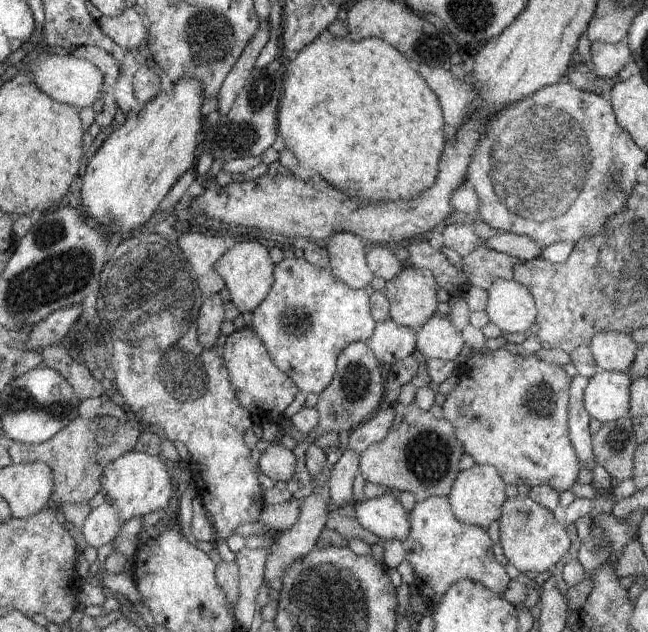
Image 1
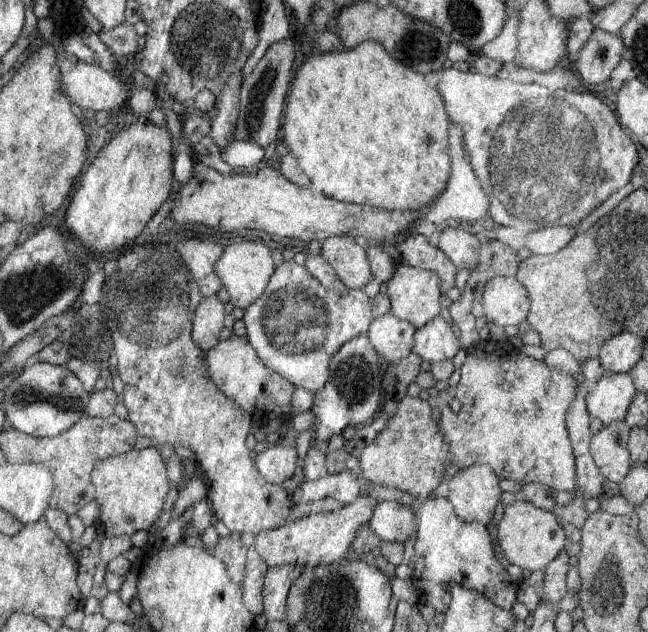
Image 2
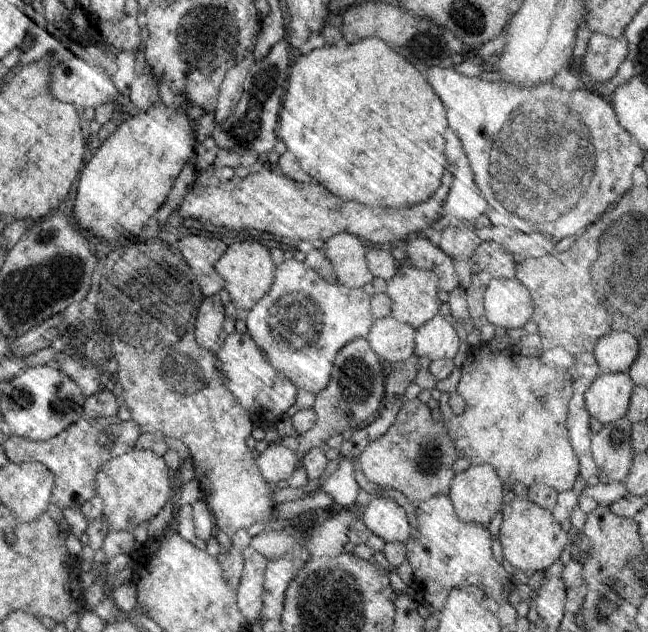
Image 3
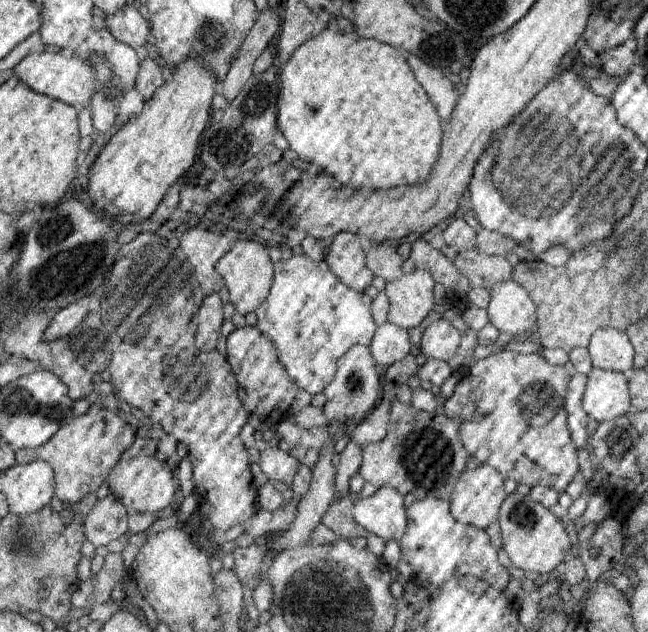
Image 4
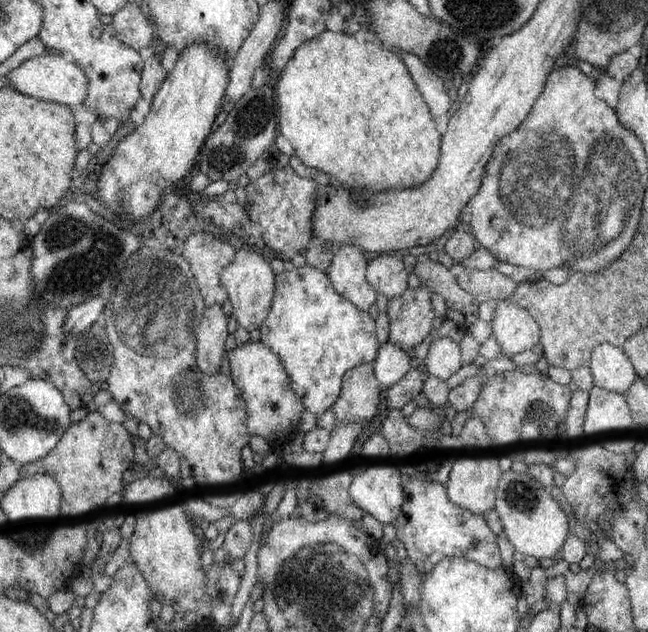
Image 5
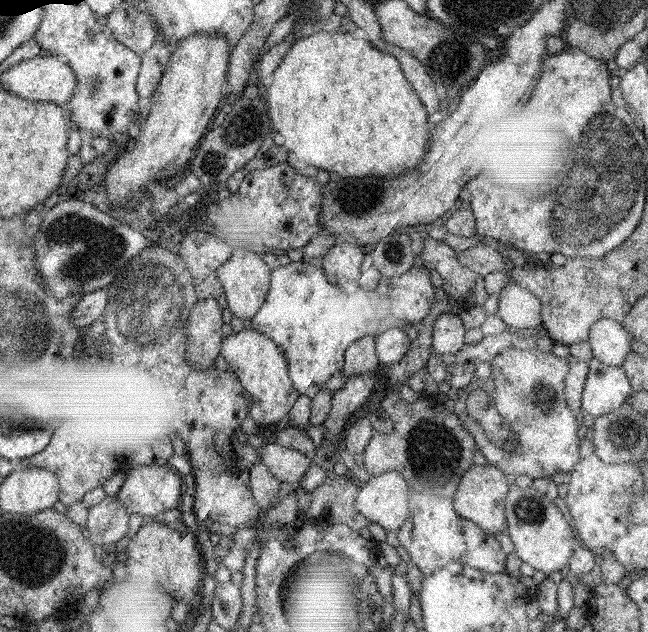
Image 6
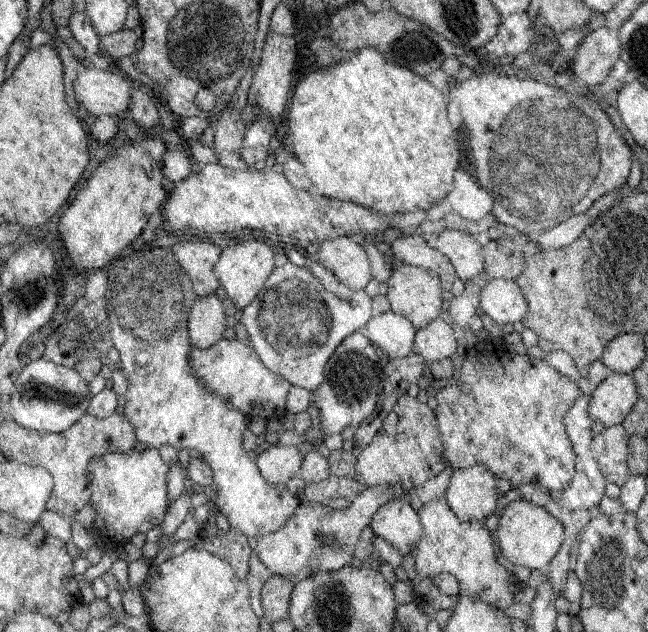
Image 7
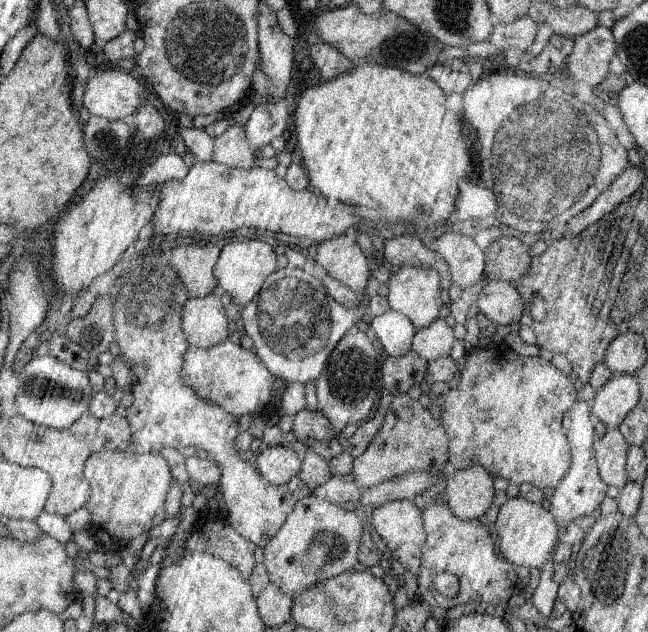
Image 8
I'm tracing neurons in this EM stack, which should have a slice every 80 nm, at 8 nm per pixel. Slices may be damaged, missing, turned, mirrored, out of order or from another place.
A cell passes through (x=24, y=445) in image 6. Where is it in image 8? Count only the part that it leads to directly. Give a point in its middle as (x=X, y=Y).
(x=55, y=395)

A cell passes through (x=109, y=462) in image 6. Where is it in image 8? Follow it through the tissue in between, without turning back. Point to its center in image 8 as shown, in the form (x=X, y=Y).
(x=61, y=453)

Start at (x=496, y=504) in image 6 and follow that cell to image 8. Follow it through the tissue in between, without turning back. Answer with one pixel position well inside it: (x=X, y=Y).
(x=470, y=492)

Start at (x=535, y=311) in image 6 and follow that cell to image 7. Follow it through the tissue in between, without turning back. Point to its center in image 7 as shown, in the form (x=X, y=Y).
(x=504, y=301)

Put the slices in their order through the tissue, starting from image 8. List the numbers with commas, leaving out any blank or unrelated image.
8, 7, 2, 3, 1, 4, 5, 6

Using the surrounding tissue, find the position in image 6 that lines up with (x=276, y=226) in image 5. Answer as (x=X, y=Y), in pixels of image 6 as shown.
(x=271, y=223)

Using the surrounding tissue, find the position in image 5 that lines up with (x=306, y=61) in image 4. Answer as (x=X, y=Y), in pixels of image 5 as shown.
(x=307, y=67)

